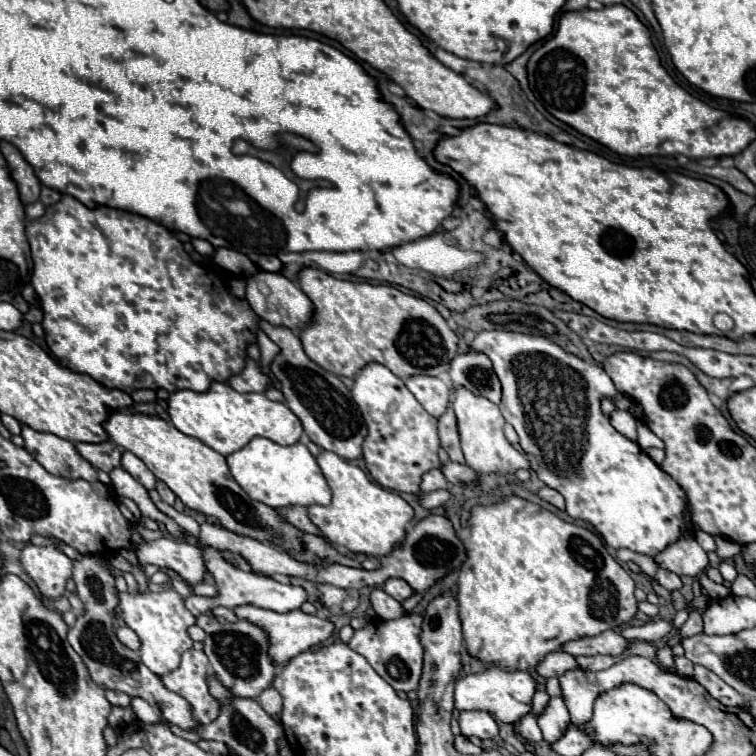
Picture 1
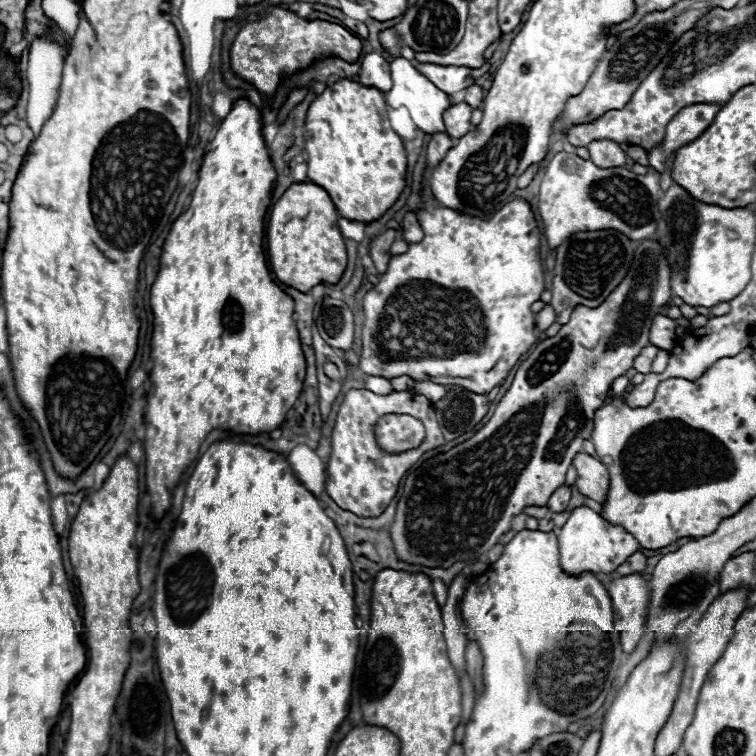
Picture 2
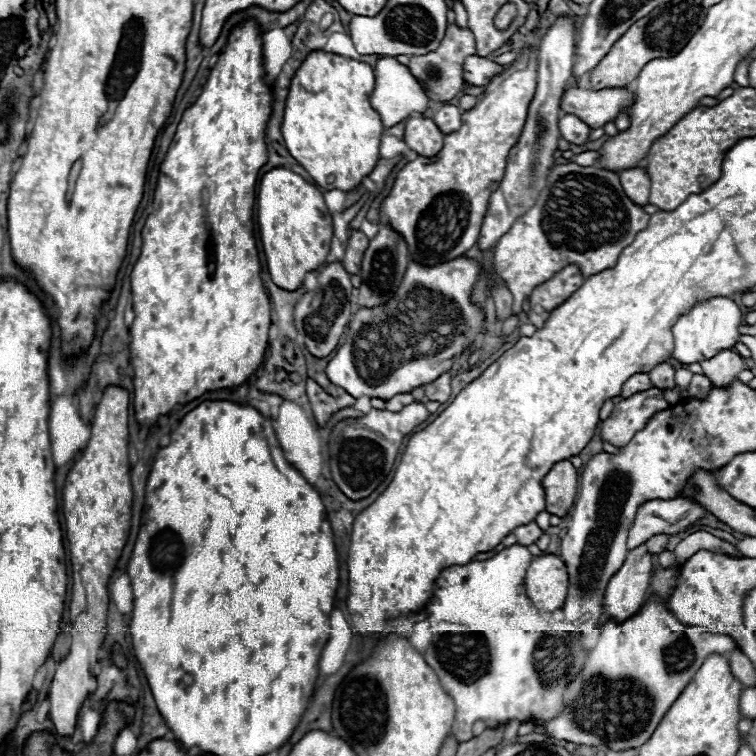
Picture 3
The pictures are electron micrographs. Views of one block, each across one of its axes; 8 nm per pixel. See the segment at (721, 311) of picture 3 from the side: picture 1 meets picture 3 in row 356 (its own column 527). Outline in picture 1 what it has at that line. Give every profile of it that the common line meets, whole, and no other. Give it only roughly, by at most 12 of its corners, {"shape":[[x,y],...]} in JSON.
{"shape":[[500,666],[456,680],[454,708],[514,724],[536,684]]}

